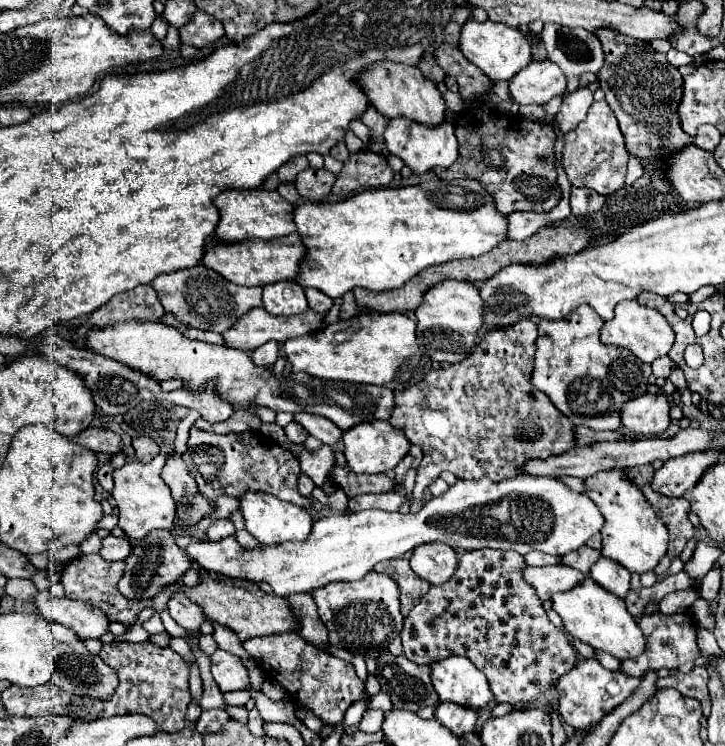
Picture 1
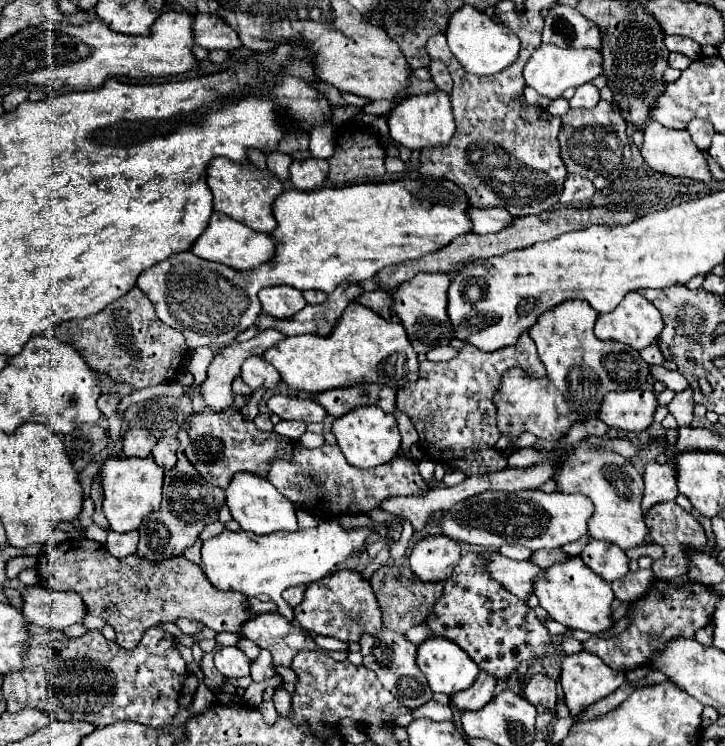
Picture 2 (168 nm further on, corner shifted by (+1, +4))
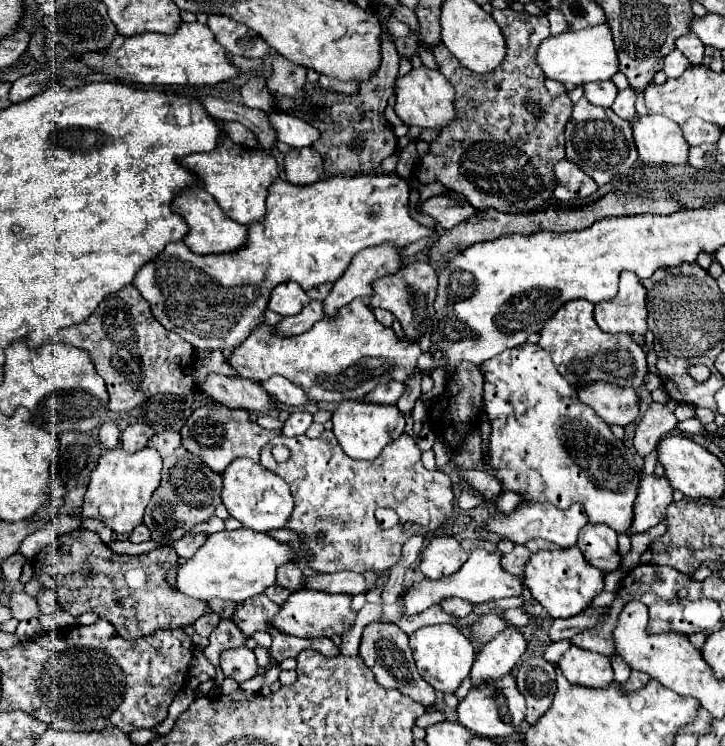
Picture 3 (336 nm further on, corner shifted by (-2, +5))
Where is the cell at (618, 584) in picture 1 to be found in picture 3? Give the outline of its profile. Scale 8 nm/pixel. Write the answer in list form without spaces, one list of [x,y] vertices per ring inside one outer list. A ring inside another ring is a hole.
[[[585,524],[579,532],[577,546],[585,560],[599,570],[617,570],[621,556],[617,554],[617,532],[605,524]]]

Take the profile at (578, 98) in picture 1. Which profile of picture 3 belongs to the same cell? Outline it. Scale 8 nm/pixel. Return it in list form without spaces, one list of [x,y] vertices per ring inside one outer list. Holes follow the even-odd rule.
[[[607,80],[607,82],[593,82],[593,84],[585,84],[585,98],[591,102],[591,104],[597,104],[597,106],[603,106],[603,108],[609,108],[617,96],[617,86]]]

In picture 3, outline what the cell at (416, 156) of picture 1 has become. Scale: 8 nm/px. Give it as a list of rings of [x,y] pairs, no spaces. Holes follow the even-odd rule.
[[[427,66],[413,68],[409,74],[401,76],[395,82],[395,112],[397,116],[409,124],[409,126],[421,126],[421,128],[435,128],[443,130],[445,124],[453,120],[453,100],[455,100],[455,90],[453,86],[441,76],[441,72],[431,70]]]

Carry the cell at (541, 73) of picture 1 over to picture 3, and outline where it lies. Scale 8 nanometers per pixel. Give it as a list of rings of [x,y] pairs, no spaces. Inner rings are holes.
[[[607,22],[591,26],[591,28],[583,28],[583,30],[563,32],[559,36],[549,36],[547,40],[539,44],[537,62],[541,64],[547,78],[553,78],[561,84],[573,84],[573,86],[609,80],[619,70],[617,50],[615,50],[613,36]]]

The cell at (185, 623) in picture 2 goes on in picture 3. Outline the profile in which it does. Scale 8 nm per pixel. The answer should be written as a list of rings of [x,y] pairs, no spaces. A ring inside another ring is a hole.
[[[209,612],[209,614],[203,614],[193,626],[195,626],[195,632],[197,632],[199,636],[205,636],[205,638],[207,638],[207,636],[215,630],[217,622],[219,622],[219,616],[213,614],[213,612]]]

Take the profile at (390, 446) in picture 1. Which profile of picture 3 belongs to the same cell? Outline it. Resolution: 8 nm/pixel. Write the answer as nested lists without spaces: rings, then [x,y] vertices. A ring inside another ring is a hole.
[[[353,400],[341,402],[333,412],[331,422],[333,422],[333,434],[337,436],[337,442],[341,444],[345,454],[355,460],[375,460],[389,442],[397,440],[403,434],[405,428],[405,418],[397,406],[353,402]]]

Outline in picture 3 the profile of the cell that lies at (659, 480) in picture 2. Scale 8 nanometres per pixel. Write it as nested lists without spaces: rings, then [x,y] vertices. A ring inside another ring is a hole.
[[[653,474],[645,476],[639,482],[637,500],[633,506],[633,522],[627,536],[647,532],[651,526],[665,520],[665,510],[673,502],[673,490],[669,488],[669,482],[665,478],[655,478]]]

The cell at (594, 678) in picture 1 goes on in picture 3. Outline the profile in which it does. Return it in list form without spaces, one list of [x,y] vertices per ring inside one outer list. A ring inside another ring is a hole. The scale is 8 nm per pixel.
[[[573,646],[561,656],[559,668],[563,676],[579,686],[605,688],[613,682],[613,668],[607,656]]]

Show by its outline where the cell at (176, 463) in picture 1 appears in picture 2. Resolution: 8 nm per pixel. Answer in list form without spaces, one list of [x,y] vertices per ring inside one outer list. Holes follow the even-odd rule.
[[[164,437],[152,449],[152,457],[156,459],[156,463],[160,467],[164,467],[166,471],[170,471],[170,469],[176,467],[176,461],[178,461],[176,451],[178,451],[178,447],[180,447],[180,441],[176,437]]]

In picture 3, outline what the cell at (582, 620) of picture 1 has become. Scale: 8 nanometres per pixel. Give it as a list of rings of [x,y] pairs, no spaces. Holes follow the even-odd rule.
[[[571,546],[553,552],[543,550],[531,554],[529,562],[525,564],[525,584],[551,618],[569,618],[589,608],[591,600],[603,590],[603,574],[581,556],[577,546]]]

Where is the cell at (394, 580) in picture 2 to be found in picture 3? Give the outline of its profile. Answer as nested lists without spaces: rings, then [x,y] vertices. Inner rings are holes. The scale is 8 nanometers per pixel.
[[[447,600],[445,604],[439,604],[447,614],[453,614],[457,618],[465,618],[473,612],[473,606],[467,600]]]

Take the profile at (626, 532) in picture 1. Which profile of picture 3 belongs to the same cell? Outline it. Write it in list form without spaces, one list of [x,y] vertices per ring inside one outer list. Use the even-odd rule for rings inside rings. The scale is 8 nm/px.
[[[525,342],[483,362],[479,370],[485,380],[483,410],[491,424],[487,464],[495,470],[503,492],[513,490],[529,504],[549,502],[557,508],[581,504],[591,524],[607,524],[617,534],[625,534],[633,516],[633,500],[637,498],[639,484],[635,454],[623,440],[613,436],[609,424],[605,424],[593,408],[577,398],[575,388],[553,366],[549,352],[539,344]]]

